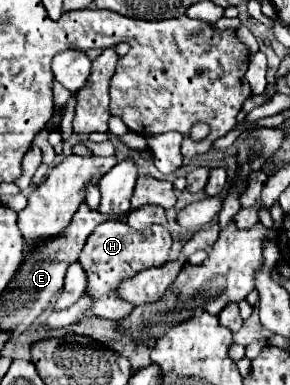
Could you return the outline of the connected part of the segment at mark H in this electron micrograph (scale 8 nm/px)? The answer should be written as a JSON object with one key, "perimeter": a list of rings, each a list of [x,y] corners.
{"perimeter":[[[105,221],[95,227],[91,233],[91,239],[87,239],[79,263],[87,271],[87,289],[85,293],[93,299],[93,307],[85,315],[95,315],[101,319],[109,321],[119,321],[127,317],[133,311],[131,303],[123,303],[119,299],[119,283],[123,279],[129,279],[137,275],[143,269],[149,267],[161,267],[169,259],[169,249],[171,249],[171,235],[163,225],[153,225],[145,231],[133,231],[127,223],[121,221]]]}

